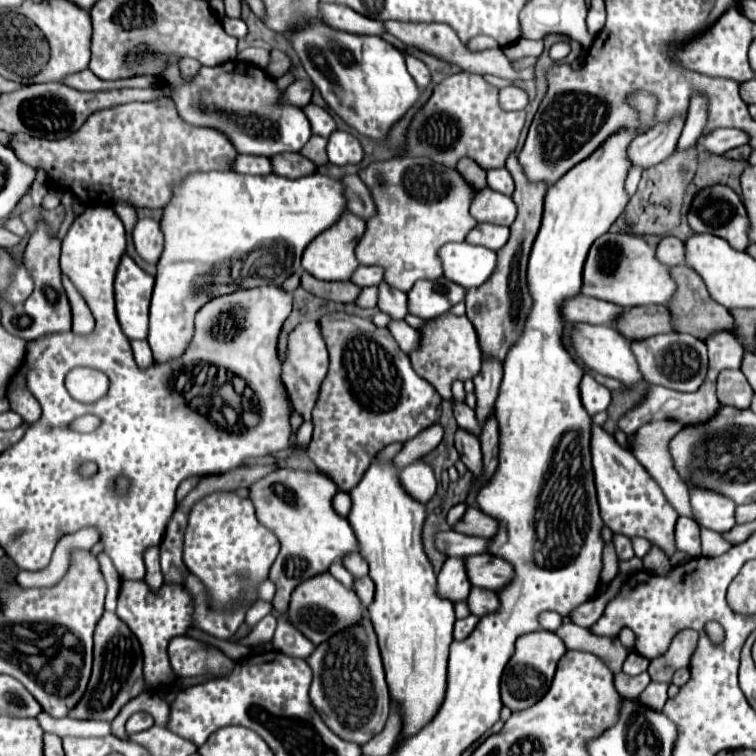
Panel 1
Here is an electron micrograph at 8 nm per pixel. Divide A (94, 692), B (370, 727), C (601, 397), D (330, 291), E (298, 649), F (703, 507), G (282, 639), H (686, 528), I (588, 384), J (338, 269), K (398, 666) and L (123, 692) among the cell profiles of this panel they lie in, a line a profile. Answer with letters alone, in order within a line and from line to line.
A L
B
C I
D
E G
F
H
J
K

